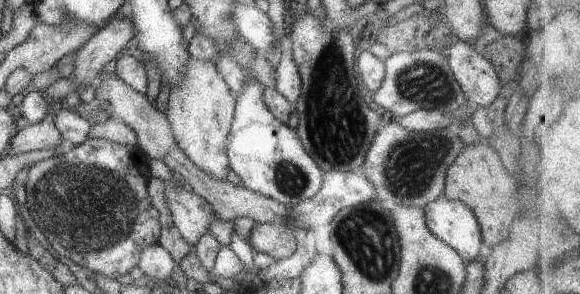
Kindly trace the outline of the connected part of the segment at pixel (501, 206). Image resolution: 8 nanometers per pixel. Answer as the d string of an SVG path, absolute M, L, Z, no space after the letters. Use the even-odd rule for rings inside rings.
M466 145L453 159L445 177L443 193L448 199L465 203L477 217L481 238L486 245L494 247L509 235L508 225L518 215L520 201L516 199L516 181L504 169L498 153L494 149L482 149L478 145Z

